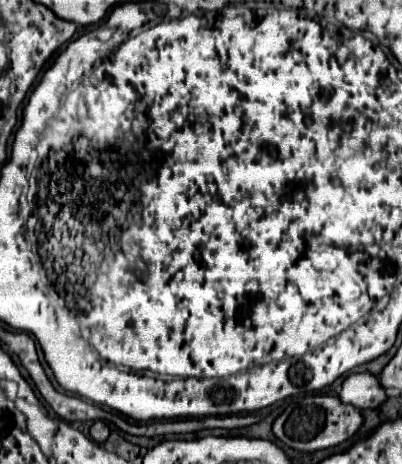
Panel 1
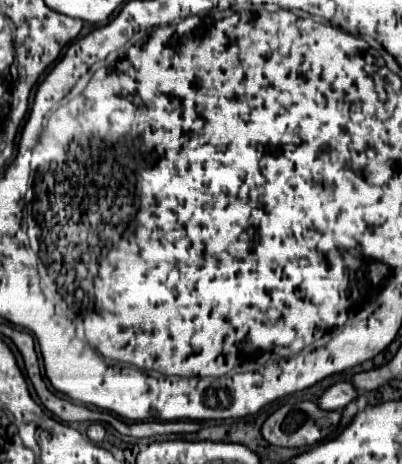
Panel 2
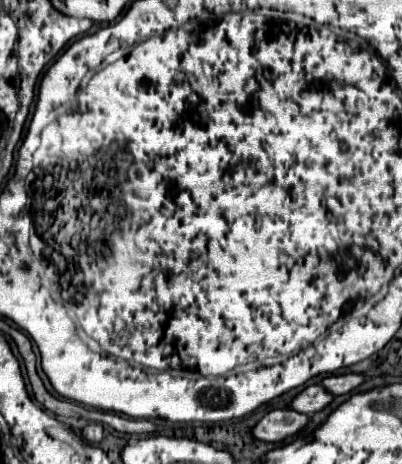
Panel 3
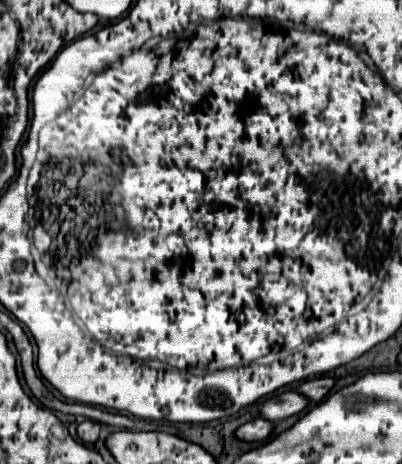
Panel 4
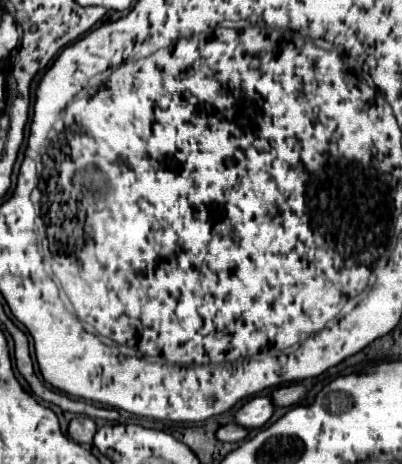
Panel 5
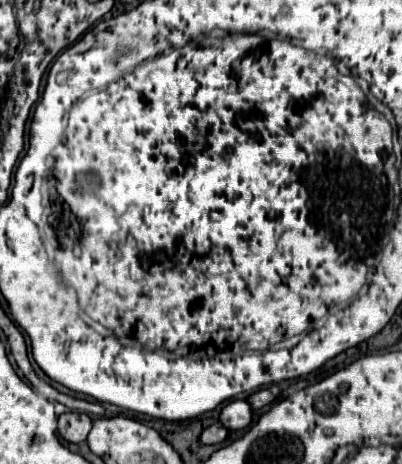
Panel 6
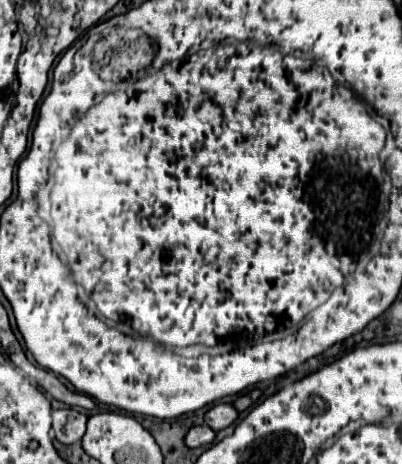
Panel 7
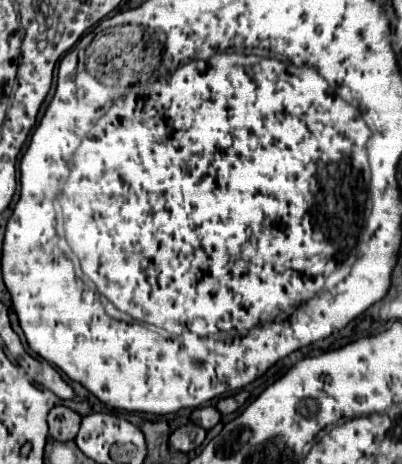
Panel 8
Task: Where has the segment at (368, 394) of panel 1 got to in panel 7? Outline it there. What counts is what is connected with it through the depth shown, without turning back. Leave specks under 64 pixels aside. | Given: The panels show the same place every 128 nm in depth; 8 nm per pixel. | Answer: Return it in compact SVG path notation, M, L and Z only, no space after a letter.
M218 404L214 406L212 410L206 412L204 416L204 422L212 428L212 430L222 430L222 428L228 428L234 420L238 418L238 410L232 406L232 404Z

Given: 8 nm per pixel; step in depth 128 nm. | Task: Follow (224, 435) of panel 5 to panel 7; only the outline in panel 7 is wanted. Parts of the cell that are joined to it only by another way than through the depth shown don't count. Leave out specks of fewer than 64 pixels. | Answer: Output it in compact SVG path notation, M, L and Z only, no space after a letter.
M194 426L188 434L186 434L186 444L190 448L198 448L198 446L206 446L216 438L216 432L210 426Z

